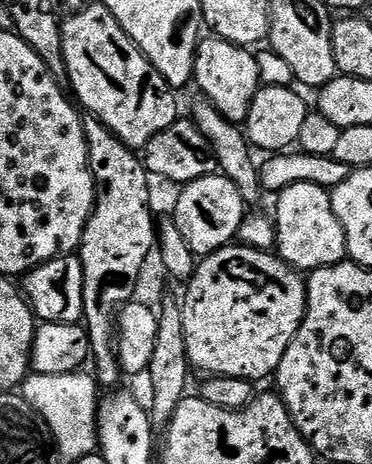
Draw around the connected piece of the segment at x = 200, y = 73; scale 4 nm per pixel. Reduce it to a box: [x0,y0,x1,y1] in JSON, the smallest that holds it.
[194,36,262,123]

